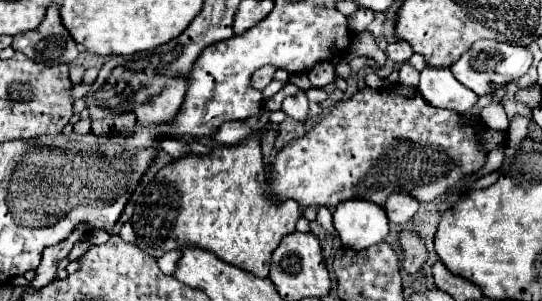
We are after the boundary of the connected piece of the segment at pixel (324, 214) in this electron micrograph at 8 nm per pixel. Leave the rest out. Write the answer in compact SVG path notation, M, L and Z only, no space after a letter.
M320 207L318 209L318 219L316 219L324 229L328 229L328 233L336 239L338 235L336 235L336 229L332 227L332 211L330 209L324 209L324 207Z

